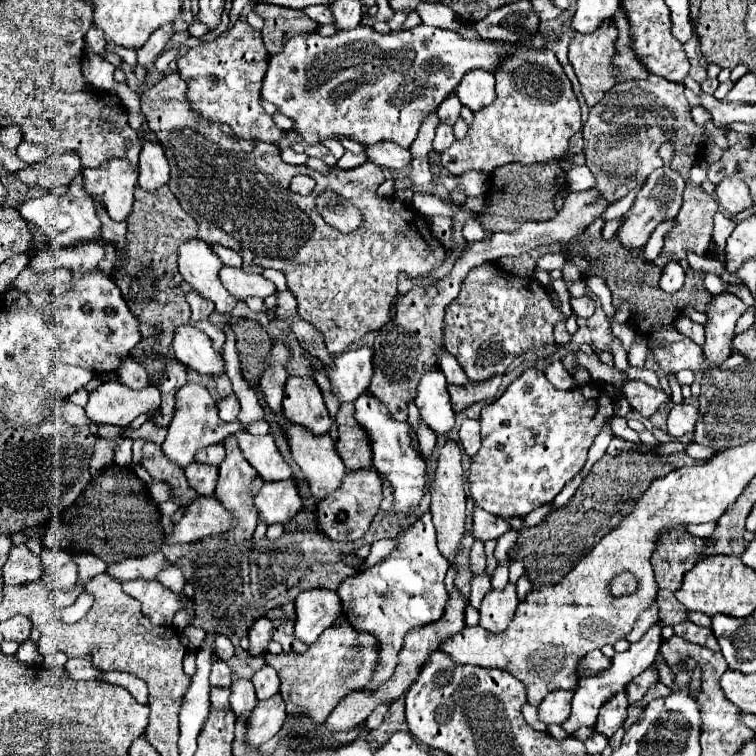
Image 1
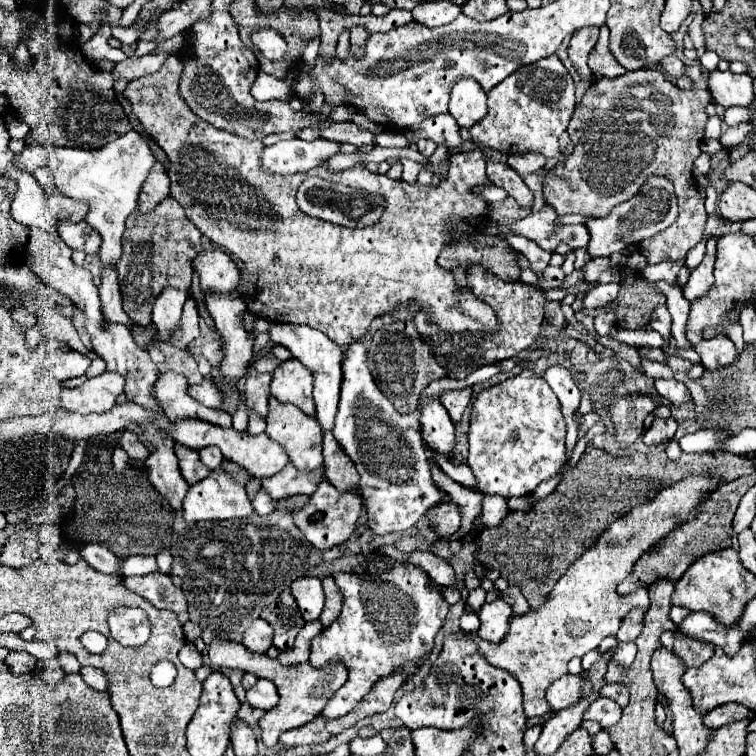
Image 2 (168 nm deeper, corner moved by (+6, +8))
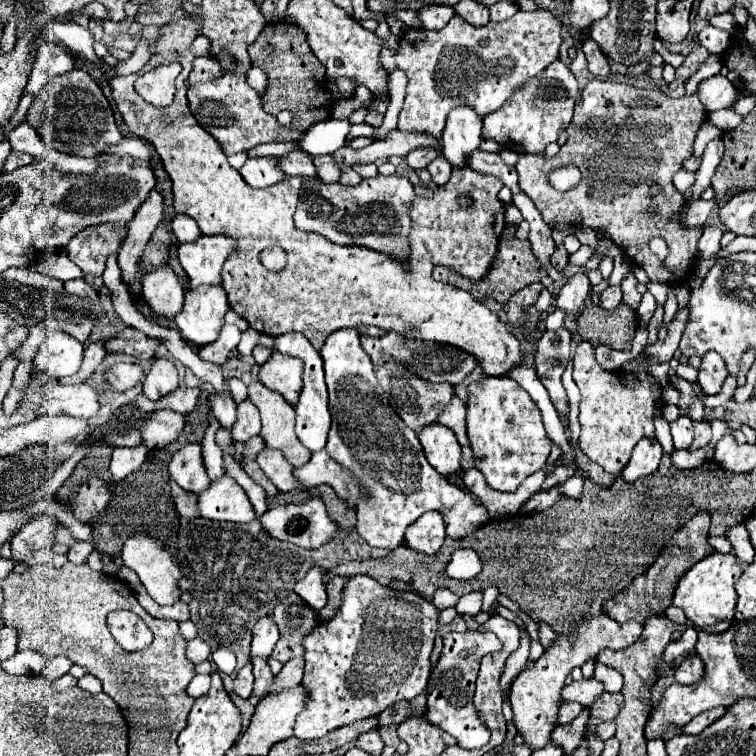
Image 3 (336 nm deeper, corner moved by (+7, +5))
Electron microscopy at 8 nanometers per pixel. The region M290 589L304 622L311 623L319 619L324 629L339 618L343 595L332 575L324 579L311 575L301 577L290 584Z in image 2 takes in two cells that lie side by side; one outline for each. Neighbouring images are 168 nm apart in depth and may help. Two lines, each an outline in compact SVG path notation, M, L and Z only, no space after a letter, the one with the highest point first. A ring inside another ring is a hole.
M311 575L301 577L290 584L290 589L303 621L311 623L318 620L323 613L325 603L322 579Z
M327 575L322 579L322 587L325 593L325 603L323 613L319 617L319 621L324 628L329 628L339 618L343 595L336 586L332 575Z

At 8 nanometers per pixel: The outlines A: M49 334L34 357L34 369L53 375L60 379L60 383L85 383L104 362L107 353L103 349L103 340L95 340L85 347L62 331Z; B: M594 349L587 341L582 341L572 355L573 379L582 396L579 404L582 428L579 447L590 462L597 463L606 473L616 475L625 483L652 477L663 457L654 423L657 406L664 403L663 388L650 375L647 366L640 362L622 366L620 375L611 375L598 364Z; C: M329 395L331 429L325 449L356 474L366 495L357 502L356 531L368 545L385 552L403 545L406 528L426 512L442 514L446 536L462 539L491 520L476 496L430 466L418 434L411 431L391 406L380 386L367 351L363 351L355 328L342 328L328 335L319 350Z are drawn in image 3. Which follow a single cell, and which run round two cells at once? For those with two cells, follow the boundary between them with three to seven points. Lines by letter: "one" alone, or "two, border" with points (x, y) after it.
A: two, border (86, 347), (83, 350), (79, 369), (73, 374), (59, 378)
B: two, border (656, 439), (642, 438), (633, 447), (627, 463), (618, 473), (618, 476)
C: one

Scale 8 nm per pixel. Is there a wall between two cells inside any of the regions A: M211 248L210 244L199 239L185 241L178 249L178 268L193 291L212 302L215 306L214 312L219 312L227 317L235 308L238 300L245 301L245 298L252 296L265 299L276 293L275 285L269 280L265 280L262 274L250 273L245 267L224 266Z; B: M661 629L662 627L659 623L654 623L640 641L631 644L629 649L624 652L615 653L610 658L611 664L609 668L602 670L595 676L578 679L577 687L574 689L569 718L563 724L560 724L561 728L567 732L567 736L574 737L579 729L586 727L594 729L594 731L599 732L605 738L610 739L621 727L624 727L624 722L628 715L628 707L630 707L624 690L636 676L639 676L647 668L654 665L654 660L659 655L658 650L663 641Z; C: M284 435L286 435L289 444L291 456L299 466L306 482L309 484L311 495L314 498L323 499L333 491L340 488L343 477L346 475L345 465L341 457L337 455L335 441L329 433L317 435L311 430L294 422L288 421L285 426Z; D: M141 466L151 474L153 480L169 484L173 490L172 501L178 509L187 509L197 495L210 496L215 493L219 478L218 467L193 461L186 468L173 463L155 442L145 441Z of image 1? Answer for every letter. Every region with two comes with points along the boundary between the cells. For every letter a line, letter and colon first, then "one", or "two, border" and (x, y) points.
A: two, border (223, 265), (218, 270), (217, 279), (238, 299)
B: two, border (623, 691), (615, 694), (599, 709), (593, 724), (594, 728)
C: one
D: two, border (184, 469), (183, 472), (187, 483), (198, 494)

